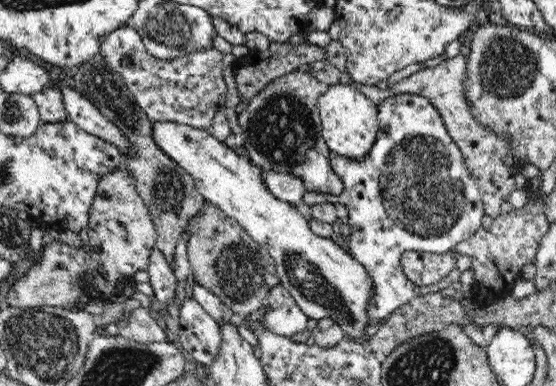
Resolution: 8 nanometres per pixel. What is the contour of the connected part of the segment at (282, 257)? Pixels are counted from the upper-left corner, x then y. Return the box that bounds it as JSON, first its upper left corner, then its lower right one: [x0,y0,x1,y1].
[152,120,375,339]

